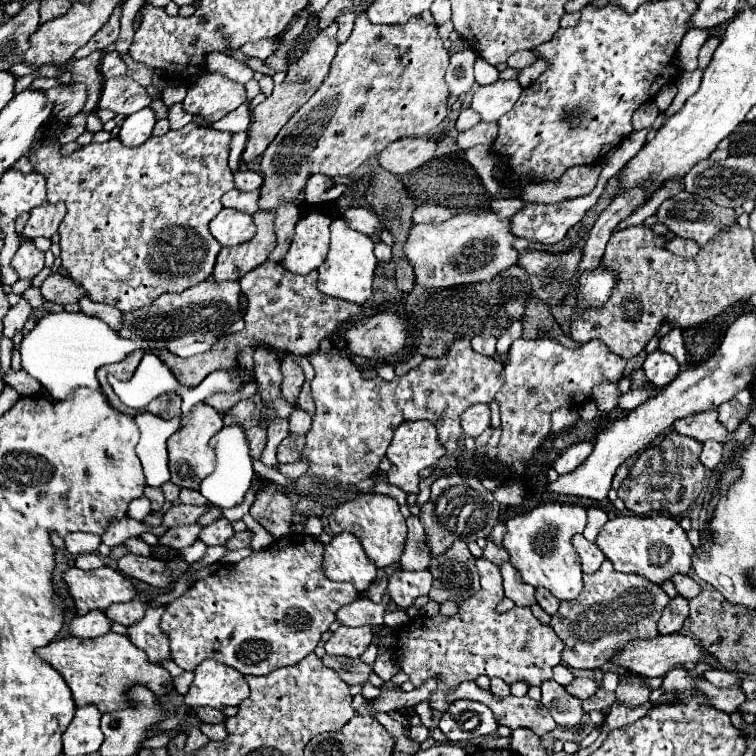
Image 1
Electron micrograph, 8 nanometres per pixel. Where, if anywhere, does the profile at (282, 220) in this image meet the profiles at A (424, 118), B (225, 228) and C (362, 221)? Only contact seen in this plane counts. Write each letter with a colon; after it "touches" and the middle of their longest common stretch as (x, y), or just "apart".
A: touches (288, 203)
B: apart
C: apart

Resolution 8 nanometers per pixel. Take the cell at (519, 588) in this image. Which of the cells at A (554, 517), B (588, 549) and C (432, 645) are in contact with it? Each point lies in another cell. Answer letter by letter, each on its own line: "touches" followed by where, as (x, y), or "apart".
A: touches (520, 575)
B: apart
C: touches (502, 581)

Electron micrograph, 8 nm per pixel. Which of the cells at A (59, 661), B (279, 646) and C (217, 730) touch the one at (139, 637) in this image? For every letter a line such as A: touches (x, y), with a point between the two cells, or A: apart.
A: touches (143, 651)
B: touches (164, 633)
C: apart

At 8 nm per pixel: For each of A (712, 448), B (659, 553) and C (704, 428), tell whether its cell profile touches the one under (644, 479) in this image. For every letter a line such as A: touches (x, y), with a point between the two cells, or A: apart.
A: touches (701, 461)
B: touches (652, 514)
C: touches (688, 435)

